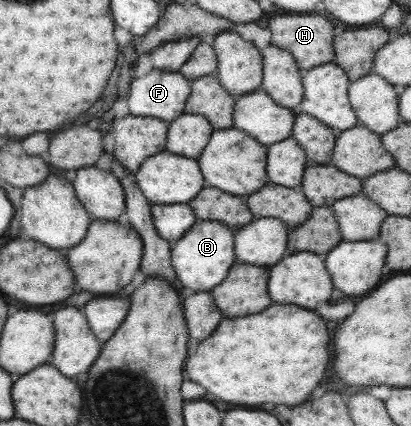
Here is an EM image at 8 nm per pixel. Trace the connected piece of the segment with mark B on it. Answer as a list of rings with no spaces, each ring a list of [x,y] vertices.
[[[196,220],[190,229],[172,243],[170,261],[178,281],[192,291],[209,291],[228,273],[234,261],[234,229],[215,220]]]

